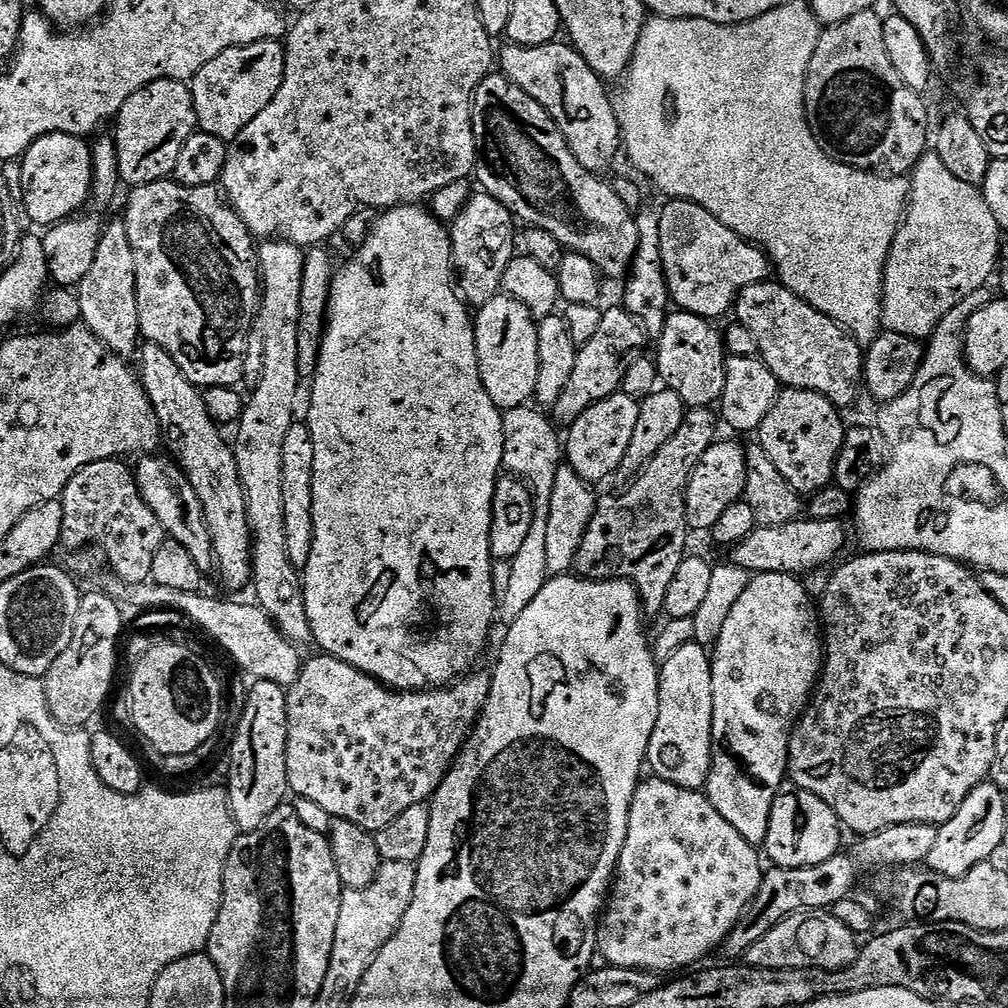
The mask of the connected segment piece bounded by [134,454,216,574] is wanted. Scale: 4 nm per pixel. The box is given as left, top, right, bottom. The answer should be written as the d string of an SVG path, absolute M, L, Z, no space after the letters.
M144 454L136 462L137 464L134 464L136 489L146 502L146 506L154 510L154 518L162 522L165 537L186 546L186 550L190 550L190 558L194 558L194 566L198 566L200 572L211 573L210 570L216 568L216 555L206 526L202 502L198 502L198 494L194 494L194 486L188 484L183 472L171 459L163 460L160 454Z

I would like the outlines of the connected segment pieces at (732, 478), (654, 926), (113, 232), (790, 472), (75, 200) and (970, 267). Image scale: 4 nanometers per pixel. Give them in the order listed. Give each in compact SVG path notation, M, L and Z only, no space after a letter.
M717 439L715 444L702 454L698 466L694 466L694 474L686 486L686 514L689 529L707 533L718 522L719 516L737 504L744 494L748 459L744 456L745 445L735 444L732 440Z
M645 779L636 785L636 793L630 802L626 842L622 846L622 854L616 864L616 874L610 885L610 895L607 897L606 907L598 921L597 949L606 956L606 962L611 967L637 968L639 972L659 972L661 974L672 972L668 974L676 974L681 970L688 970L699 965L701 963L699 960L703 956L710 955L715 948L719 949L728 939L728 935L732 933L734 926L740 921L740 916L746 910L746 906L754 898L754 894L758 894L765 874L765 869L760 868L759 855L761 856L761 853L758 851L757 845L746 842L746 838L742 838L742 834L738 834L738 830L734 830L734 826L730 826L730 822L726 822L726 818L722 818L722 814L718 814L718 810L714 810L714 806L703 791L674 786L665 780Z
M116 218L112 225L100 233L98 254L86 278L78 289L80 320L111 350L121 358L135 357L142 343L138 326L138 294L134 274L134 250L130 250L130 237L126 235L123 219Z
M784 388L762 418L758 443L796 493L813 494L833 483L836 456L842 450L846 431L846 423L840 416L843 416L841 409L835 408L822 394Z
M61 132L40 136L25 150L18 167L20 167L20 188L24 191L22 212L27 219L29 216L36 224L44 224L43 226L61 224L68 217L77 215L92 196L92 149L87 139L67 136Z
M934 150L925 152L910 173L908 206L886 258L880 319L883 331L927 342L938 322L942 322L942 318L946 318L946 314L950 314L950 310L954 310L962 298L970 298L974 290L985 287L992 271L994 276L997 271L996 259L1000 256L1000 236L1002 229L998 226L998 218L994 218L990 206L986 206L983 191L975 184L954 178Z

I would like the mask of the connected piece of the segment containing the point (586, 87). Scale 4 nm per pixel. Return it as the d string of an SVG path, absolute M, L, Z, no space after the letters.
M553 42L533 48L520 48L516 44L509 43L508 48L502 49L501 52L499 49L499 71L506 78L510 78L510 82L514 82L514 86L526 90L526 94L530 94L530 98L534 98L534 102L538 102L546 109L552 121L558 126L558 130L566 138L574 158L578 158L578 162L582 162L582 166L586 166L586 170L604 174L604 171L615 162L616 155L621 155L622 152L620 127L612 105L613 97L610 92L608 96L607 90L604 89L607 88L605 81L601 80L594 70L590 70L590 66L576 53L576 49L567 43L564 43L565 45L560 43Z

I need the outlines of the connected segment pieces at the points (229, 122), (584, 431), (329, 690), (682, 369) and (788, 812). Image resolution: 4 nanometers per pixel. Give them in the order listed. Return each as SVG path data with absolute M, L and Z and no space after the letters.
M259 40L246 46L227 48L214 62L206 62L190 81L199 131L229 142L238 138L278 94L284 77L284 44L280 40Z
M619 391L610 398L602 398L602 402L594 402L578 422L574 422L566 432L566 443L562 452L566 457L567 467L578 474L587 484L599 485L599 480L607 476L615 477L620 470L622 458L626 458L626 450L630 450L630 438L638 426L638 410L640 401L630 398Z
M316 654L313 660L305 659L298 678L286 689L288 693L288 705L286 706L286 714L288 715L286 774L288 775L291 795L310 798L310 802L323 806L326 814L330 814L333 820L354 822L354 826L362 826L362 830L373 834L382 831L386 826L390 826L390 822L394 822L394 818L398 818L398 814L410 810L410 806L431 801L440 789L440 784L446 778L446 774L456 763L461 748L471 736L472 730L476 727L477 720L484 713L484 707L490 698L491 675L487 671L479 672L477 671L467 678L461 678L442 688L429 688L423 692L397 692L394 688L384 687L373 676L367 676L366 673L359 672L354 666L350 666L333 656Z
M669 311L662 334L655 341L654 359L663 387L682 398L685 409L712 408L719 405L726 382L728 356L724 337L717 325L698 314Z
M788 786L774 798L762 848L766 856L768 851L771 863L777 868L813 868L841 851L840 832L842 825L836 811L826 806L822 798L801 788Z

